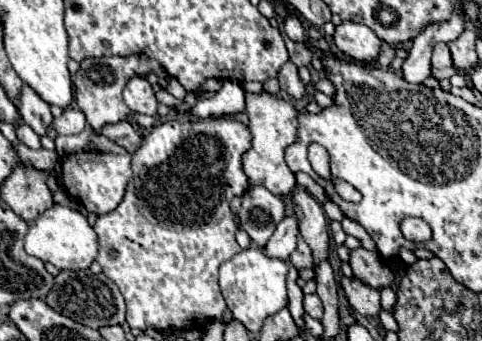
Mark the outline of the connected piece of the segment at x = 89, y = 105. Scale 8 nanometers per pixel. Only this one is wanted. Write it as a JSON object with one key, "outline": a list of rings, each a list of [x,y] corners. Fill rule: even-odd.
{"outline":[[[129,55],[129,57],[87,57],[81,61],[81,69],[73,75],[75,85],[75,101],[79,109],[85,113],[87,123],[93,129],[99,129],[109,123],[119,123],[129,115],[129,109],[123,101],[123,87],[131,77],[137,75],[137,71],[149,73],[151,61],[147,55]]]}

